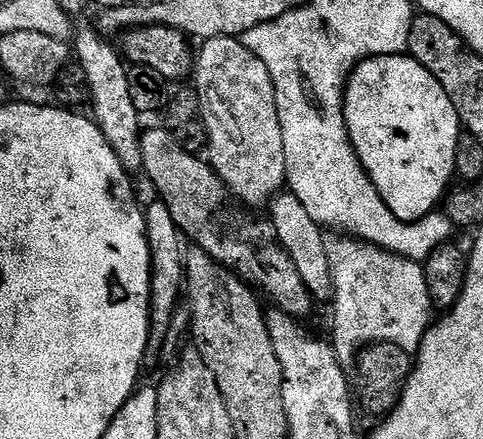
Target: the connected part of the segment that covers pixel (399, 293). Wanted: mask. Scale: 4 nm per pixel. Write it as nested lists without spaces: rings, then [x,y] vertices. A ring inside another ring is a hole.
[[[332,238],[328,240],[328,257],[332,271],[332,336],[330,343],[334,355],[341,362],[355,361],[370,344],[393,344],[409,354],[419,353],[420,344],[427,337],[434,323],[434,305],[426,286],[423,263],[396,256],[373,244],[365,244],[355,238]]]

